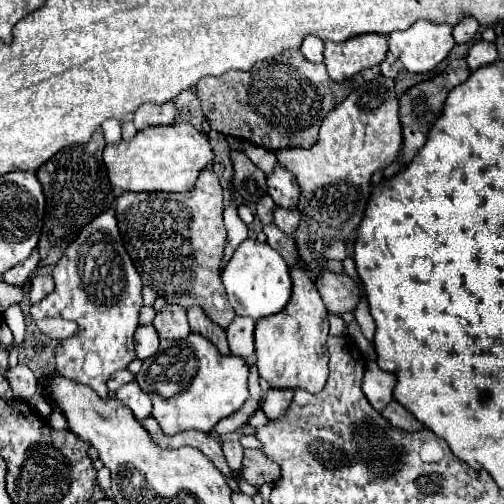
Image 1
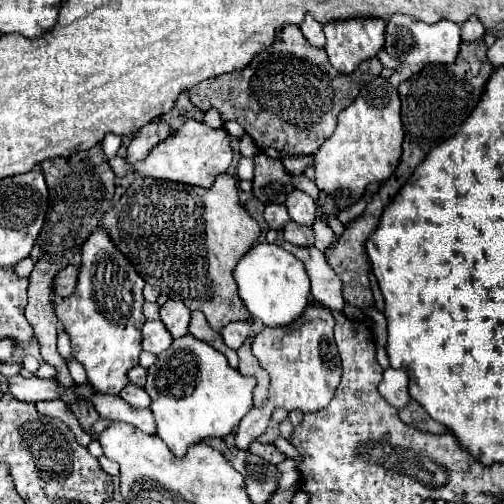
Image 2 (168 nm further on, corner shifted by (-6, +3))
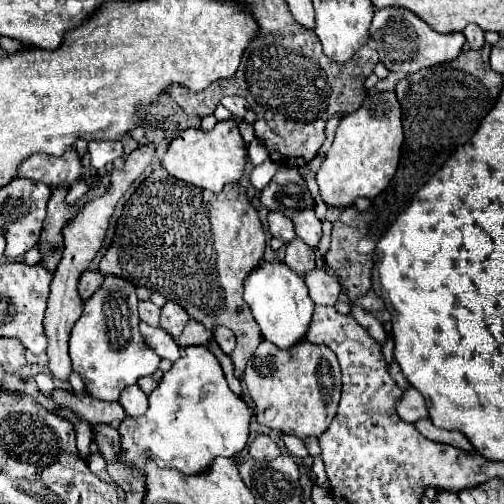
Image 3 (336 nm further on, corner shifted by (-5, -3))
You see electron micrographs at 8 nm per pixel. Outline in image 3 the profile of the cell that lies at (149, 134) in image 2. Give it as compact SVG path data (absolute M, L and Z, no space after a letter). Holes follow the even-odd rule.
M141 146L141 148L133 150L125 160L125 168L111 172L109 190L103 196L97 196L91 202L87 202L83 206L83 210L63 228L65 250L63 250L63 256L57 264L55 278L51 282L51 294L49 294L49 300L47 300L47 314L45 314L45 332L47 332L47 338L49 338L49 346L47 346L49 370L61 382L67 382L69 374L71 374L71 358L69 358L69 352L67 352L69 350L69 334L71 334L71 328L79 320L81 310L83 310L83 298L79 296L77 282L79 282L81 274L87 270L89 262L103 248L105 234L107 234L107 228L109 228L109 218L113 216L113 210L115 210L117 202L127 192L127 188L141 176L141 172L151 164L153 152L155 152L153 146Z

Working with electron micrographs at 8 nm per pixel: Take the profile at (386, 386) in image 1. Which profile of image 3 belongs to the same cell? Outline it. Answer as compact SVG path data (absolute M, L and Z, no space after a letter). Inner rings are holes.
M409 388L409 390L403 392L401 402L397 402L397 414L405 422L417 422L417 420L423 420L423 418L429 416L425 400L415 388Z

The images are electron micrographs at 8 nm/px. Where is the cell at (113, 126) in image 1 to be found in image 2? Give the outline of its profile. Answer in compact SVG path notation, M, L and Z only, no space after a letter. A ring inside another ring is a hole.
M106 134L106 138L102 140L102 150L104 150L104 154L108 158L114 158L118 148L120 148L120 144L122 144L122 138L118 134Z

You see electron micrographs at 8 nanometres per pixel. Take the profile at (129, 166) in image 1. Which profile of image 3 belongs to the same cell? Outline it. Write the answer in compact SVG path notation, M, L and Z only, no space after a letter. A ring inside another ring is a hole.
M233 118L225 122L217 122L217 126L211 132L203 132L199 128L189 128L183 130L169 146L165 158L163 158L163 168L193 186L211 190L211 192L221 192L223 186L235 184L241 180L245 172L245 162L247 162L247 144L243 142L237 122Z

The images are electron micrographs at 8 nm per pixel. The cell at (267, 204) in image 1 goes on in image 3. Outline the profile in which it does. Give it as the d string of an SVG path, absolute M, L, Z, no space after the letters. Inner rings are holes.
M269 212L269 232L275 238L281 238L283 242L291 242L295 238L293 222L287 216L283 216L281 212Z

